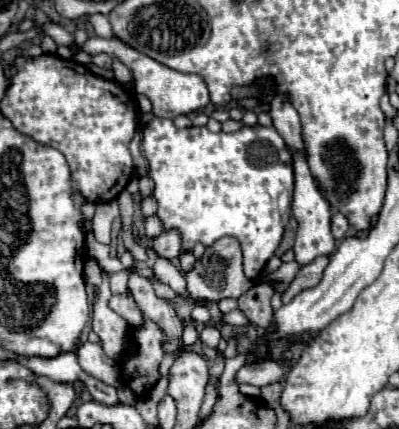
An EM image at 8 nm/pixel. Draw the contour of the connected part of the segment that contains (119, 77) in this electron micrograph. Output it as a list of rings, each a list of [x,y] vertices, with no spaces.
[[[114,57],[114,65],[112,65],[112,69],[114,69],[114,75],[116,75],[116,81],[122,83],[122,85],[127,84],[129,81],[131,82],[132,74],[129,69],[126,69],[122,63],[116,63],[118,59]]]

